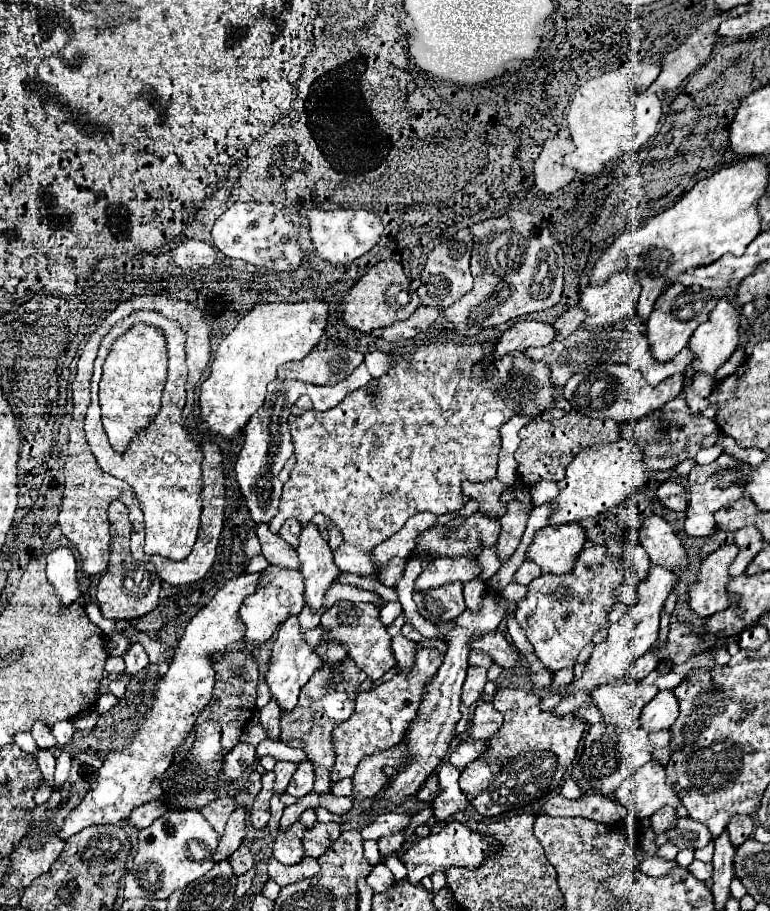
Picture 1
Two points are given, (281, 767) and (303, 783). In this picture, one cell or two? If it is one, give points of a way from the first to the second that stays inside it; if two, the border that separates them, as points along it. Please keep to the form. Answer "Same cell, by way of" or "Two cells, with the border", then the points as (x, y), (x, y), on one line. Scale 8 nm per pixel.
Two cells, with the border (286, 792), (287, 787), (289, 786), (291, 779), (293, 778), (293, 775), (298, 771), (300, 762)

